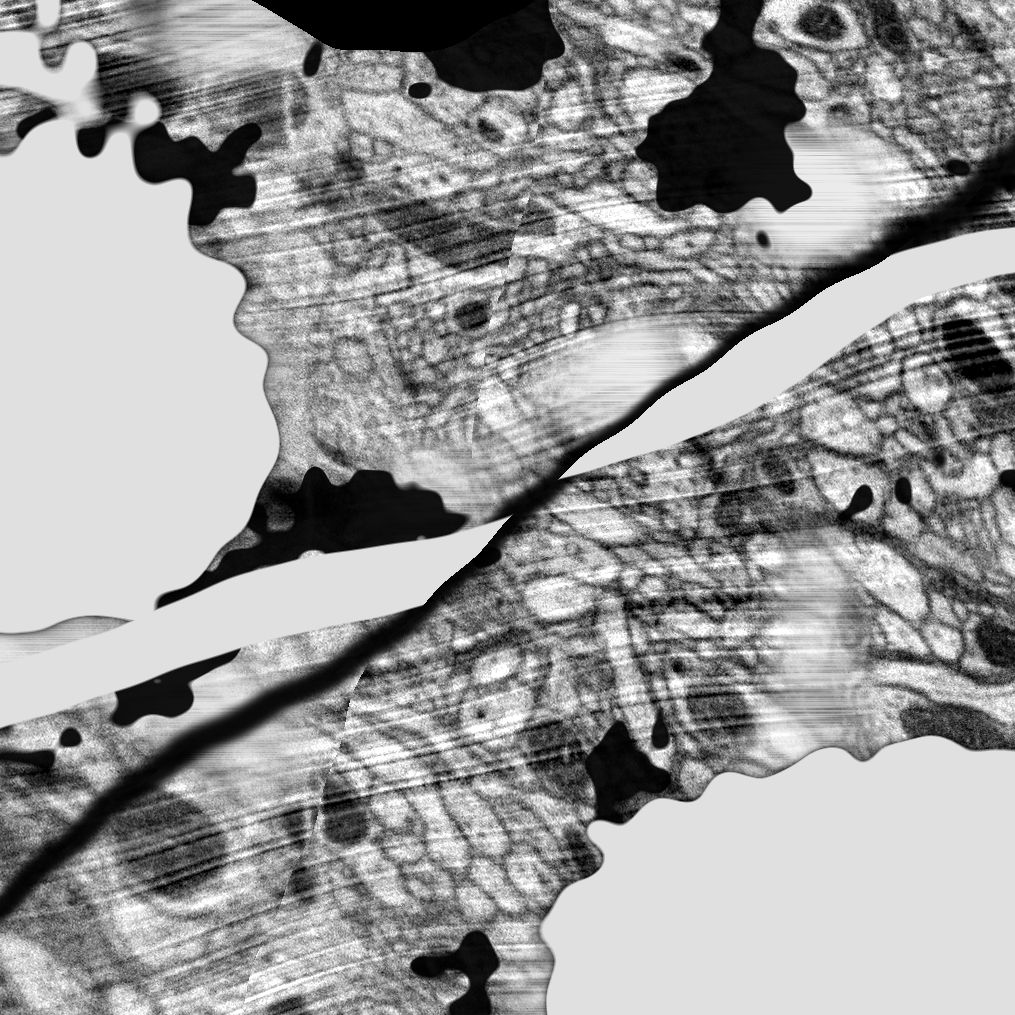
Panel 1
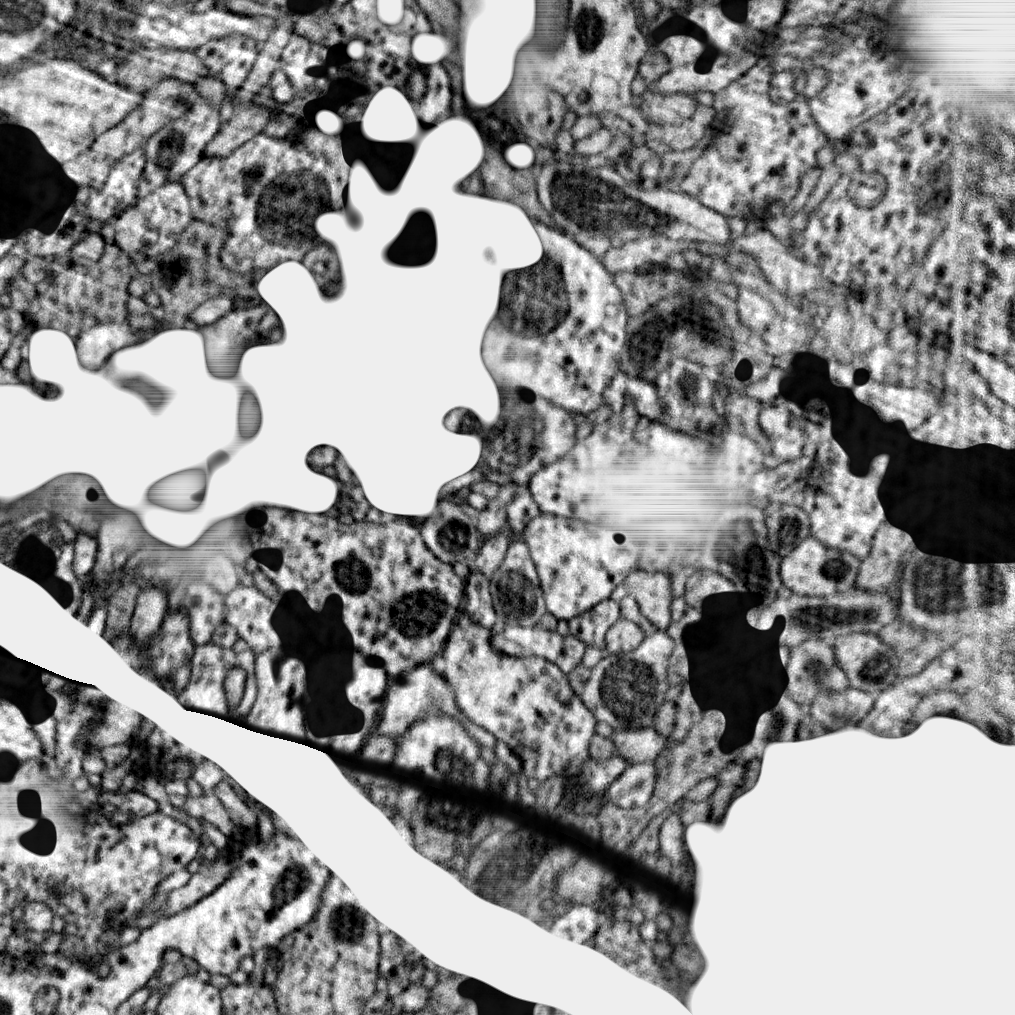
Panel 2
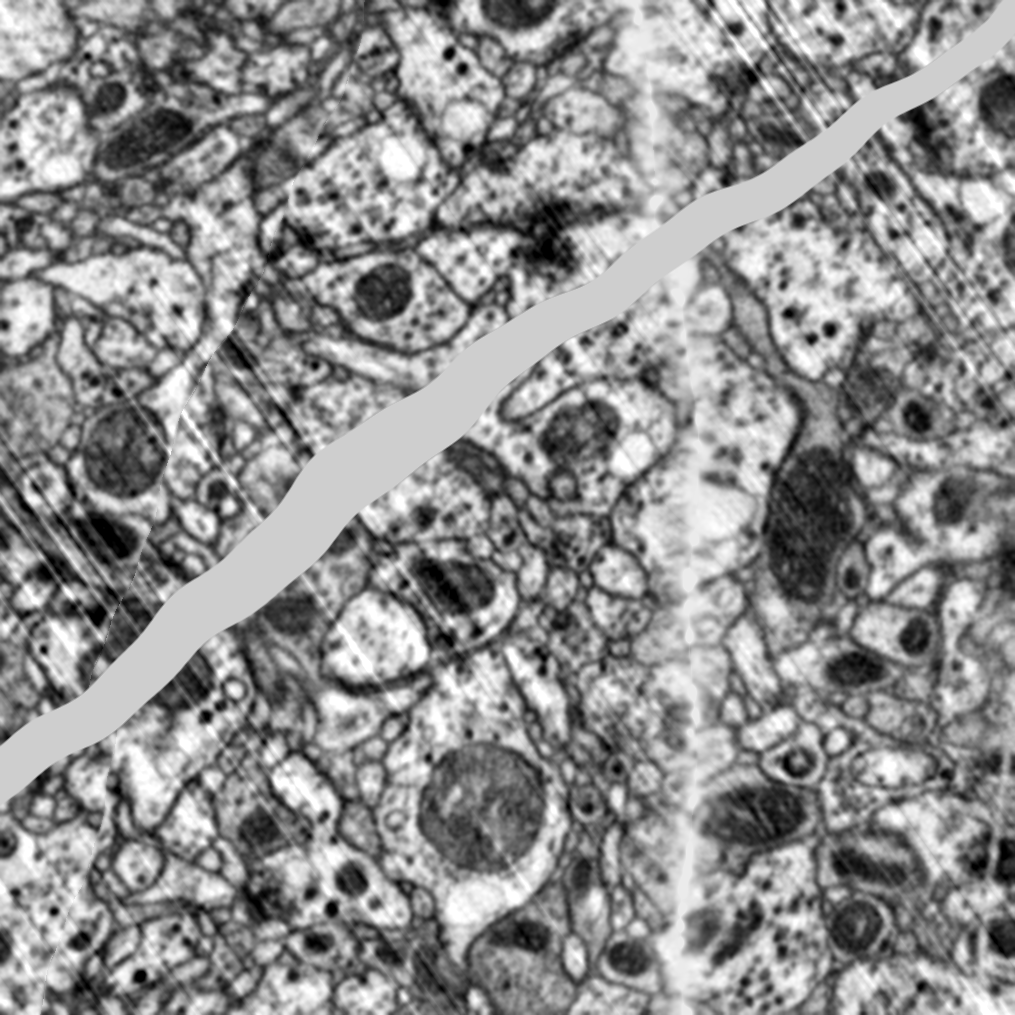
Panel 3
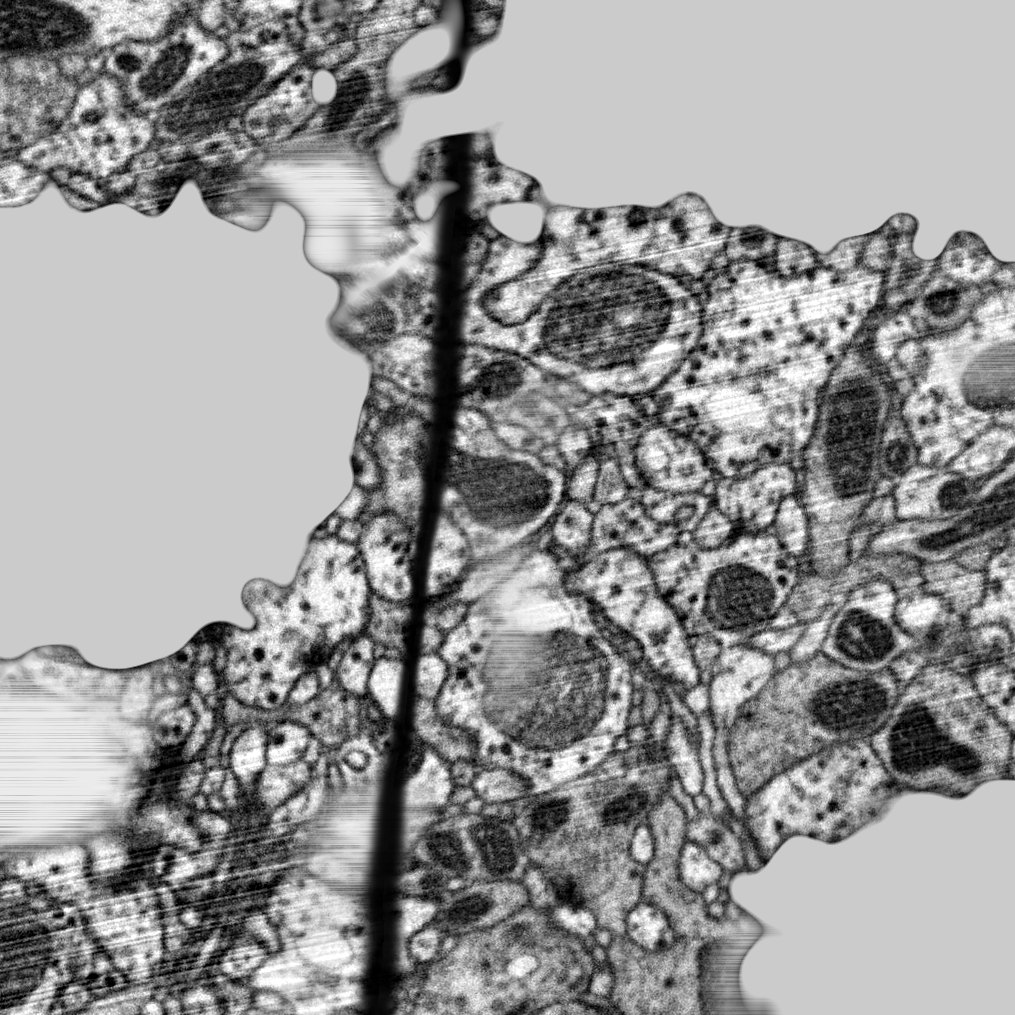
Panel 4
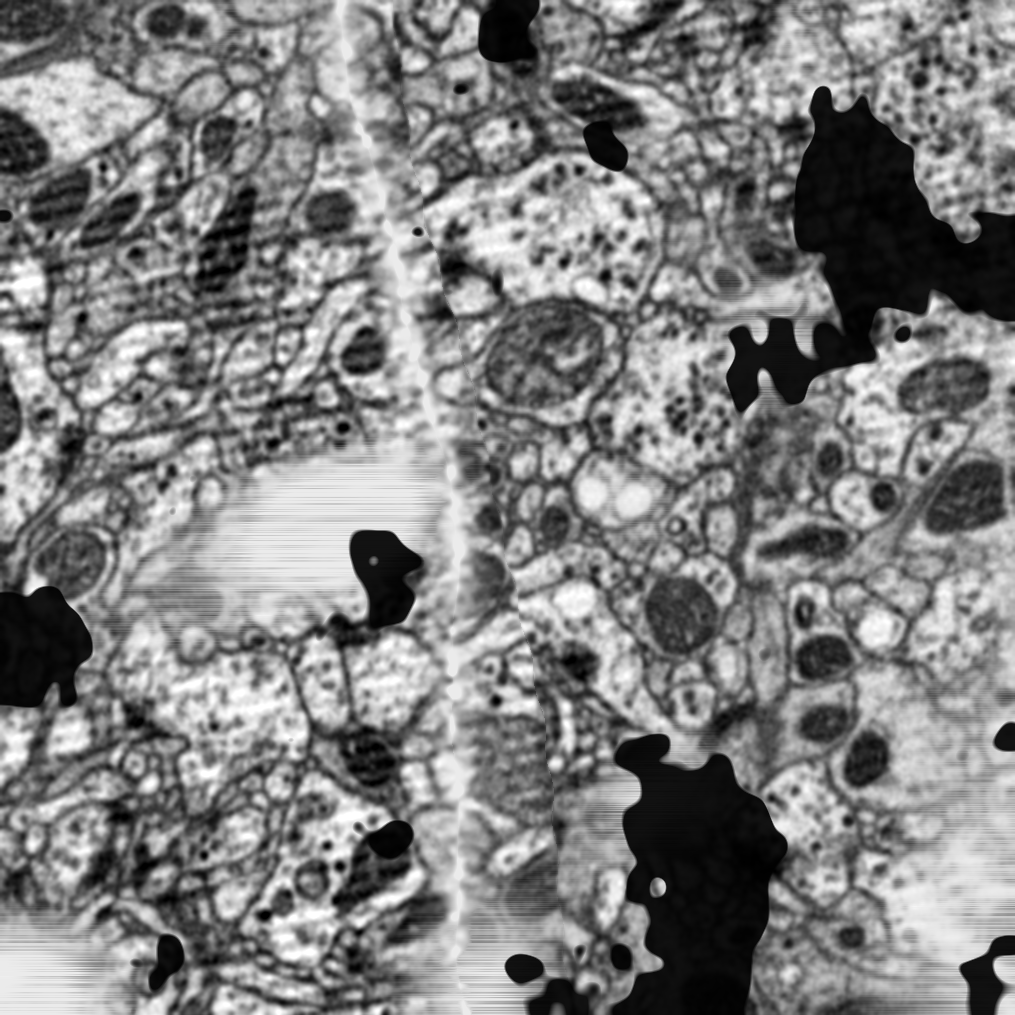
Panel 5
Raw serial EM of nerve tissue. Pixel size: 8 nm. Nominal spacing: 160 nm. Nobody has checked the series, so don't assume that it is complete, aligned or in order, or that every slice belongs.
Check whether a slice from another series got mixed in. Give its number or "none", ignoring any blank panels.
1

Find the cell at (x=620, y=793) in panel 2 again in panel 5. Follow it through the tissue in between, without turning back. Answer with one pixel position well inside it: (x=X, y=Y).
(x=694, y=706)

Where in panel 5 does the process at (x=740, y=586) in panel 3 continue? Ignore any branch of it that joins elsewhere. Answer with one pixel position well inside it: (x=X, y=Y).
(x=714, y=486)

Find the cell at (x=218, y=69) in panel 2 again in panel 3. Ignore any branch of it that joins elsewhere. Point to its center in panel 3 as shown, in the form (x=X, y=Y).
(x=246, y=6)

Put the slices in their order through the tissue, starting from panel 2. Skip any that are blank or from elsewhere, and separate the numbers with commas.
2, 5, 4, 3

